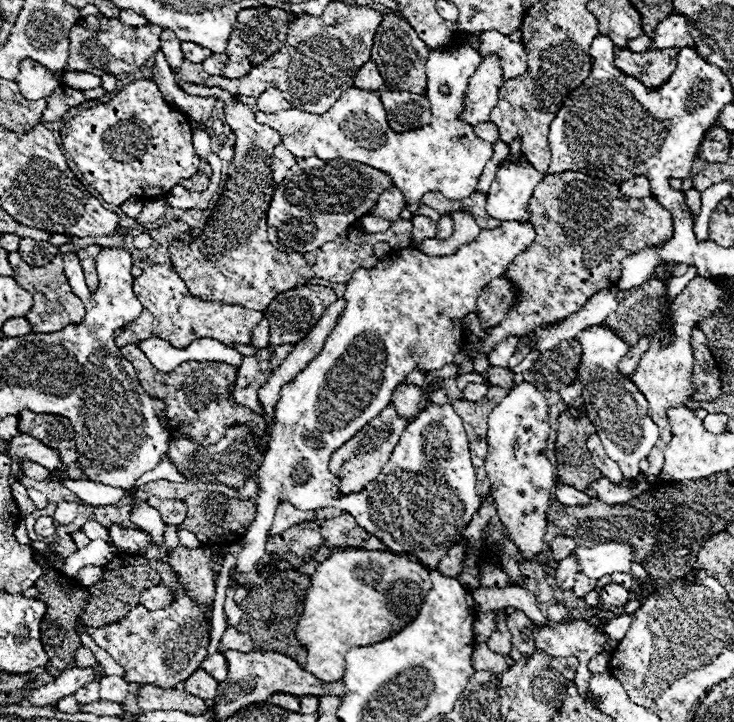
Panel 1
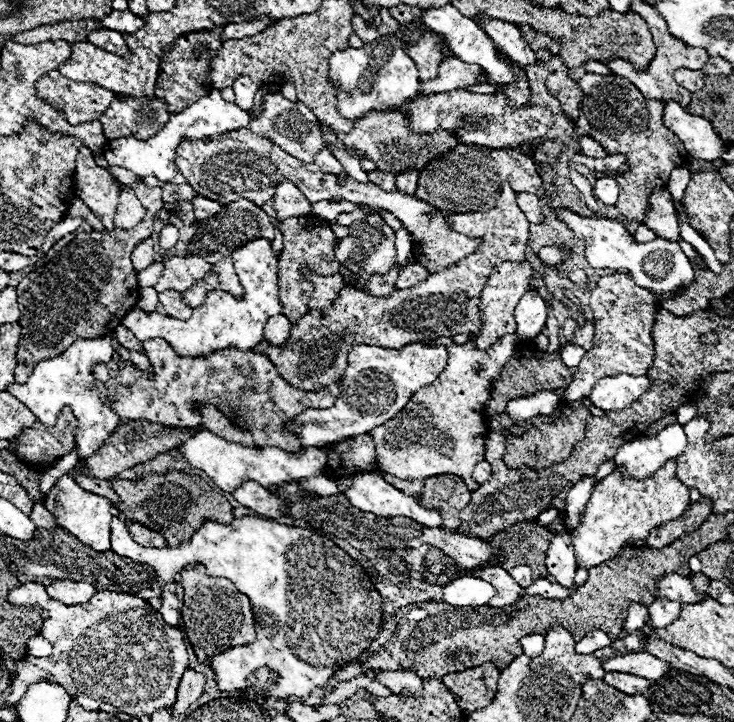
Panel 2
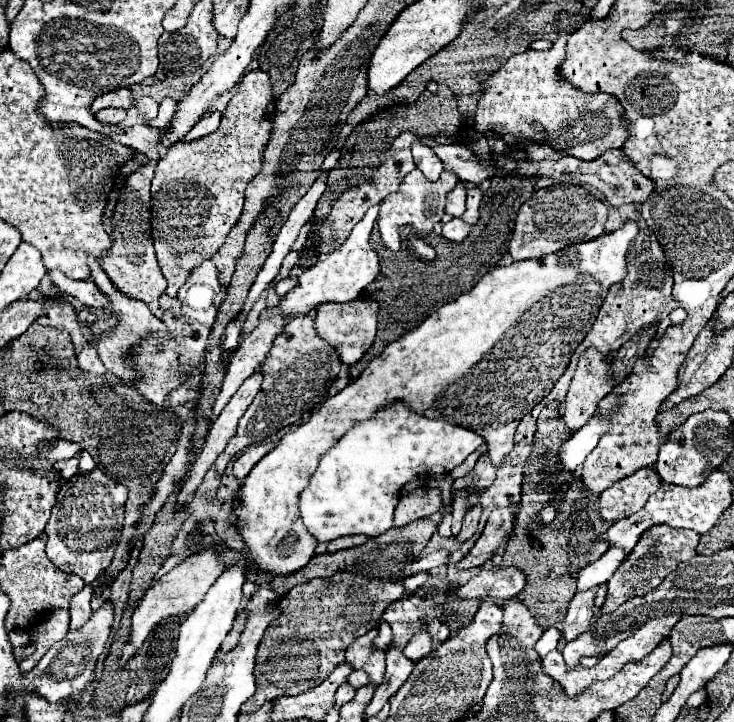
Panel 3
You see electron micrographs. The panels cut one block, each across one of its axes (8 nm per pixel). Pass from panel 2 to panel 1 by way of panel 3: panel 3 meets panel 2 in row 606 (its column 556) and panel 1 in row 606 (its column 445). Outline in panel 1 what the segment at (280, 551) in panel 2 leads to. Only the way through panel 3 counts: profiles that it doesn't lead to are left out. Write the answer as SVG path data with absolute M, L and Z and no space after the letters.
M362 548L330 554L312 574L304 614L296 626L296 638L308 650L302 668L322 682L342 680L346 652L354 646L368 646L400 632L400 628L414 620L430 588L432 580L428 570L408 556Z

